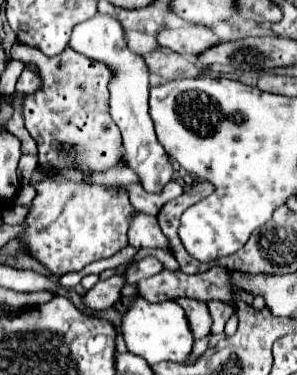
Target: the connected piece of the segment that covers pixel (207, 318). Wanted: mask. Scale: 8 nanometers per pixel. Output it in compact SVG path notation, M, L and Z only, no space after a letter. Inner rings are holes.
M179 298L179 306L185 308L187 320L191 322L191 330L195 330L195 340L207 336L211 332L211 314L205 302L191 300L191 298Z

